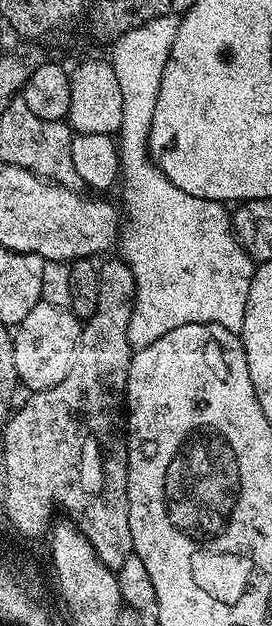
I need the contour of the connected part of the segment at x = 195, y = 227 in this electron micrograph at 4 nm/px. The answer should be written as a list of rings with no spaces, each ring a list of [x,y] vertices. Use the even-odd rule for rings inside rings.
[[[175,17],[152,18],[128,30],[112,44],[116,82],[120,82],[120,94],[124,97],[124,118],[116,134],[122,188],[120,208],[124,213],[124,223],[120,228],[120,256],[136,278],[136,298],[132,306],[132,318],[128,322],[128,342],[134,350],[152,346],[156,338],[164,338],[164,334],[168,334],[168,330],[176,330],[176,326],[219,324],[241,333],[248,306],[248,290],[252,286],[256,267],[255,261],[251,260],[234,236],[232,216],[227,205],[221,200],[205,200],[184,194],[180,186],[172,186],[172,182],[168,182],[162,169],[156,167],[148,155],[146,139],[152,126],[152,110],[156,110],[160,78],[164,78],[164,66],[168,62],[177,29],[178,20]]]

